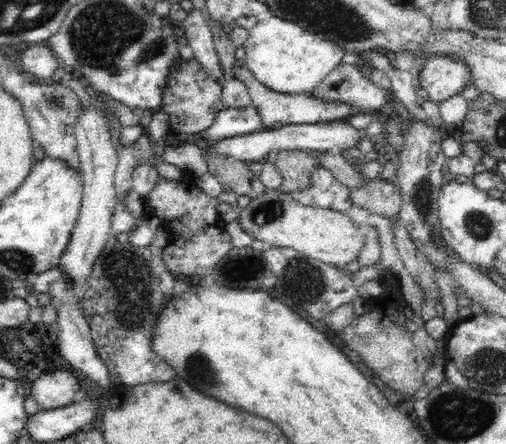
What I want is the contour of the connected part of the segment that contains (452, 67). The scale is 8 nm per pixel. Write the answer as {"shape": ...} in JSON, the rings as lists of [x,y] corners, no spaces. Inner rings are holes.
{"shape":[[[440,54],[427,59],[418,76],[418,83],[427,92],[429,102],[439,105],[461,94],[470,83],[470,68],[462,58]]]}

